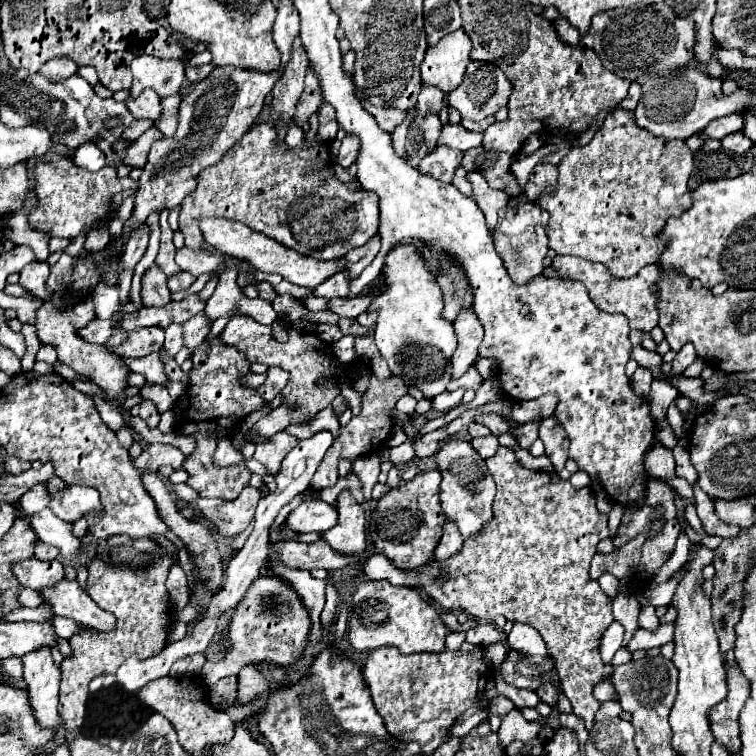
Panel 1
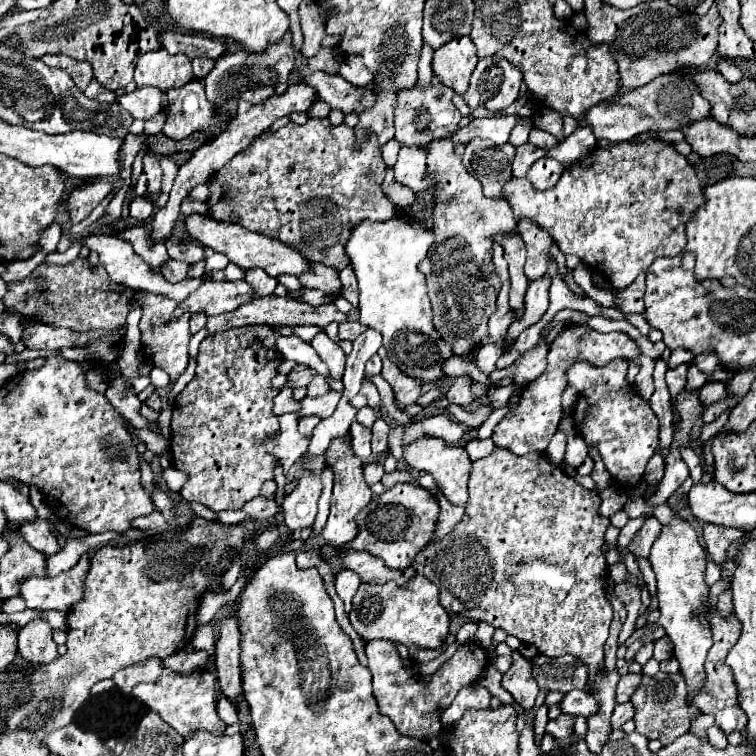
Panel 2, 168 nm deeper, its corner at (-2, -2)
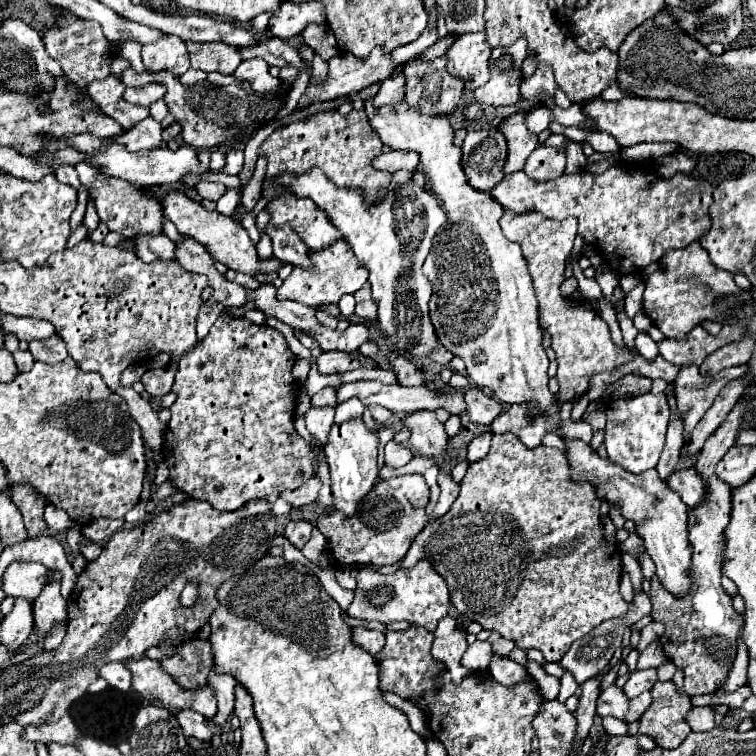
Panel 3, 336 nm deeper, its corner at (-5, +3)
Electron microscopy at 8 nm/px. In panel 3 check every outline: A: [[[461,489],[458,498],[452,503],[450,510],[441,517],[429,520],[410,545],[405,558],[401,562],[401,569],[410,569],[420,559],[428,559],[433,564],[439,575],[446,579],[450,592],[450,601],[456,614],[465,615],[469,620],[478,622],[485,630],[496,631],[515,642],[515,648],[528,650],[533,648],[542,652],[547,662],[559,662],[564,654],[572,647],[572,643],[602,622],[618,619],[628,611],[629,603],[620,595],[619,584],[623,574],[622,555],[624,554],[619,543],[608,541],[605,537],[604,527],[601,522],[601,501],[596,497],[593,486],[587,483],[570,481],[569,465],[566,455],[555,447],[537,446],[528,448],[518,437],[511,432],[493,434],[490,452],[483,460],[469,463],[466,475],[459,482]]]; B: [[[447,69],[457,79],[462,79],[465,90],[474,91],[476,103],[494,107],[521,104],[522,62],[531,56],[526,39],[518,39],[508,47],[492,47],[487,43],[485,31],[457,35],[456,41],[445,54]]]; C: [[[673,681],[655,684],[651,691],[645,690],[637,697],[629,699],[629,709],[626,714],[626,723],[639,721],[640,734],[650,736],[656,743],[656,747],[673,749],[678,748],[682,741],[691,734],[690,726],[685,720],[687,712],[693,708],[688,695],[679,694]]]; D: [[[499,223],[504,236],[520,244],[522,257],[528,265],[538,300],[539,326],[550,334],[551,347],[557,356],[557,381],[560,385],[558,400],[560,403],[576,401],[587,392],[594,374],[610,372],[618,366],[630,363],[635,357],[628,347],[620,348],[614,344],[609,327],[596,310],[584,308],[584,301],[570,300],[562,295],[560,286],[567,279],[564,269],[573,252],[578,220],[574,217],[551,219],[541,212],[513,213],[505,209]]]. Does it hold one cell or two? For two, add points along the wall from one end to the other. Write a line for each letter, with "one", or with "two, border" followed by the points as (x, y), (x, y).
A: one
B: two, border (493, 47), (488, 60), (489, 78), (484, 85), (480, 85), (474, 91)
C: two, border (651, 691), (652, 702), (641, 714), (639, 720)
D: one

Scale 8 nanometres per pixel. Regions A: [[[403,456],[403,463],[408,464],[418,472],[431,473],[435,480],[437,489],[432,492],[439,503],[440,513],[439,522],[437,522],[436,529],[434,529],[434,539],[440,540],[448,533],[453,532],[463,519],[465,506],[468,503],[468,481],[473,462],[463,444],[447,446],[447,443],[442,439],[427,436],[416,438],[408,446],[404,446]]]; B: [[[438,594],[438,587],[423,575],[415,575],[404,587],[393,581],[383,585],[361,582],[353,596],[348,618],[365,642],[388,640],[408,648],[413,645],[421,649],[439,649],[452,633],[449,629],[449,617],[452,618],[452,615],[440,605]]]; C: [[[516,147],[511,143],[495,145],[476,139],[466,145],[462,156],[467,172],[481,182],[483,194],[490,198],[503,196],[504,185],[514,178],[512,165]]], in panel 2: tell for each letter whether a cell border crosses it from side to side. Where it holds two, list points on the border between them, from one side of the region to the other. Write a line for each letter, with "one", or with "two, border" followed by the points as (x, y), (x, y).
A: two, border (436, 489), (449, 501), (464, 508)
B: one
C: one

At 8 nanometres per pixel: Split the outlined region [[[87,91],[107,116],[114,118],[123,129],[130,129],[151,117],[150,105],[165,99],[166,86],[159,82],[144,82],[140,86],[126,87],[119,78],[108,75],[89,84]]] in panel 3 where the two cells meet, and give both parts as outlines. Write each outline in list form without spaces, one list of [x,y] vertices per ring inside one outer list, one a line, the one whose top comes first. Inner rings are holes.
[[[116,76],[97,80],[88,85],[88,95],[99,104],[107,116],[111,116],[123,126],[130,129],[145,118],[151,117],[150,107],[143,107],[126,102],[123,93],[127,87]]]
[[[159,82],[143,83],[140,86],[131,86],[123,93],[124,100],[143,107],[150,107],[153,102],[165,99],[166,86]]]

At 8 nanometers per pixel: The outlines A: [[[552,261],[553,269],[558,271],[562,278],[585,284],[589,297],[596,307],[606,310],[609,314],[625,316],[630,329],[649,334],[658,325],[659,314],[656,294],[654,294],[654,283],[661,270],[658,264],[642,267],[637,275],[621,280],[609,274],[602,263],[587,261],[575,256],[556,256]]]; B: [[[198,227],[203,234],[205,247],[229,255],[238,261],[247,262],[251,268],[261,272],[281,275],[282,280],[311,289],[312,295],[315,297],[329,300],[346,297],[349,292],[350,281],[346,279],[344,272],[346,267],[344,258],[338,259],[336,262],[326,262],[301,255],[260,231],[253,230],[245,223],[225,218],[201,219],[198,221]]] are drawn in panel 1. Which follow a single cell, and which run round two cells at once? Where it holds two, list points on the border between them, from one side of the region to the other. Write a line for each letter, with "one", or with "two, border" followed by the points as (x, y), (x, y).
A: one
B: two, border (343, 272), (338, 271), (331, 274), (311, 289)

